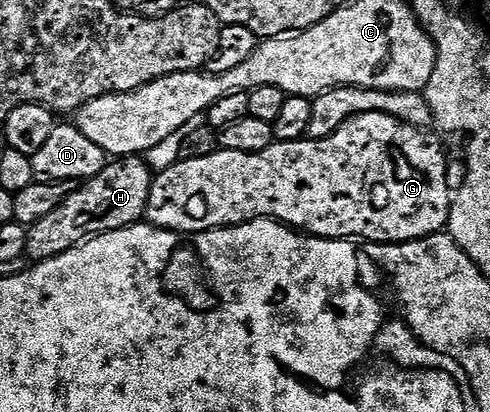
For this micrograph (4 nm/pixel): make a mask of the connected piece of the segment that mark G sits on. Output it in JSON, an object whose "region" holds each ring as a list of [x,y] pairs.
{"region":[[[367,112],[351,116],[334,134],[321,140],[281,140],[262,150],[258,154],[246,154],[238,150],[221,148],[214,154],[206,154],[206,158],[180,159],[176,164],[164,171],[155,173],[150,198],[148,199],[147,223],[164,228],[168,232],[208,232],[212,228],[234,228],[238,224],[248,224],[257,218],[267,218],[287,224],[293,230],[299,230],[310,236],[322,236],[325,240],[347,240],[359,238],[364,242],[377,244],[403,244],[409,240],[424,240],[428,236],[443,233],[448,227],[448,212],[452,208],[453,189],[448,189],[448,156],[431,131],[415,128],[390,114]]]}

